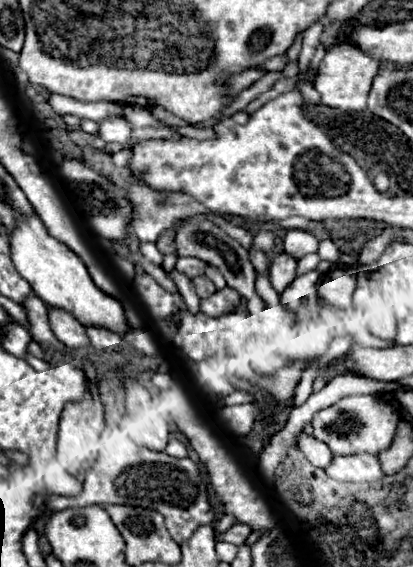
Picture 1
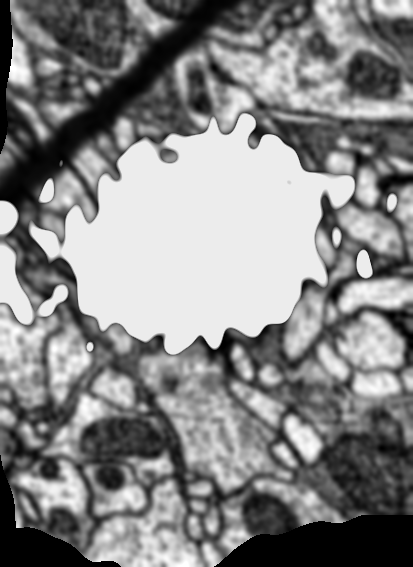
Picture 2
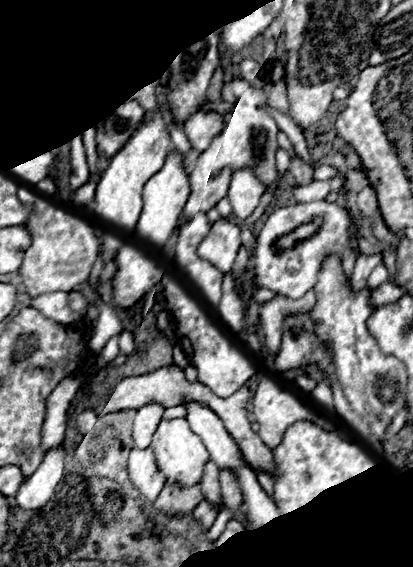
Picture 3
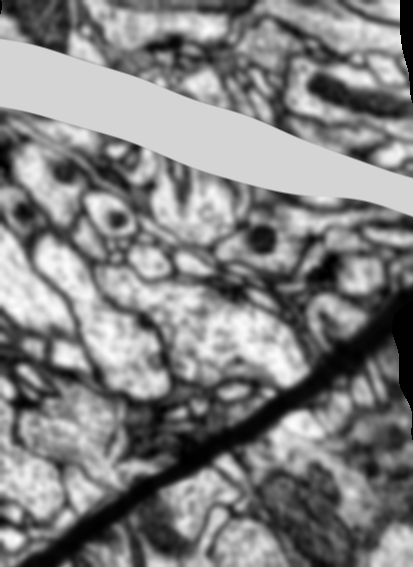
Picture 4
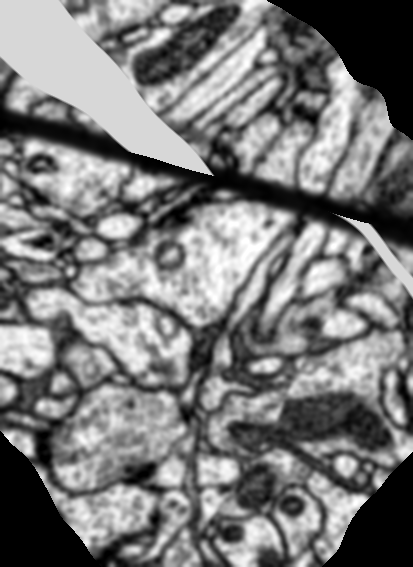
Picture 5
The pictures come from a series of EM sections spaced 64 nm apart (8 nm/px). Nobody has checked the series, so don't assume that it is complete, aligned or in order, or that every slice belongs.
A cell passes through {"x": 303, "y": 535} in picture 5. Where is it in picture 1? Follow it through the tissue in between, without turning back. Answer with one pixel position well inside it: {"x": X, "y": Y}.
{"x": 147, "y": 538}

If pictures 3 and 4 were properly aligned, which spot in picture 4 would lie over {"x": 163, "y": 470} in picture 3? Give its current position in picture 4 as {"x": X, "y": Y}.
{"x": 314, "y": 417}

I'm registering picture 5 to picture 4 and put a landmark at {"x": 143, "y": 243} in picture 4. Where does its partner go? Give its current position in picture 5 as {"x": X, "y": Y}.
{"x": 78, "y": 238}

